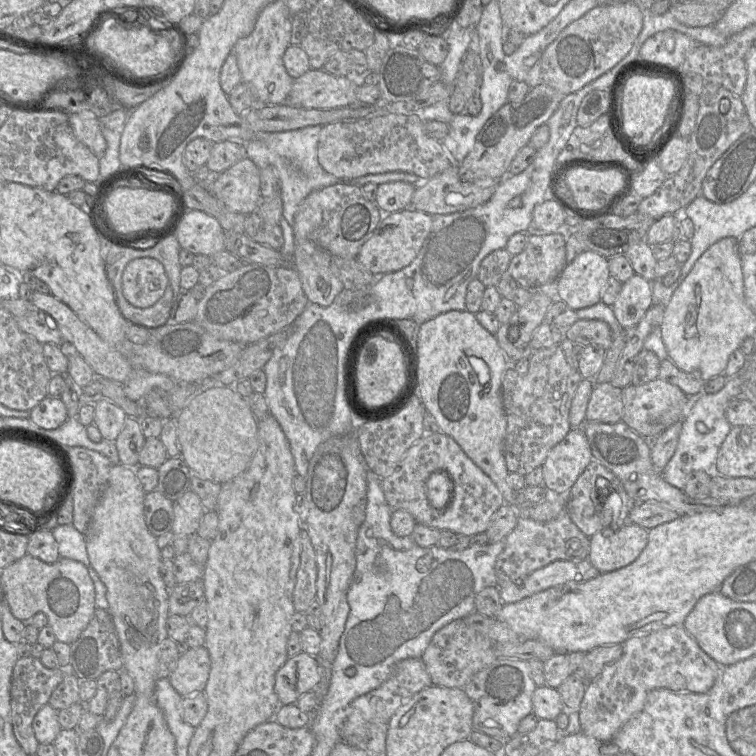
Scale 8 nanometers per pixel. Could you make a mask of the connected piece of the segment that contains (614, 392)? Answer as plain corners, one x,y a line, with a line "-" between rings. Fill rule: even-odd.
610,382
595,383
586,411
586,421
617,423
622,421
623,389

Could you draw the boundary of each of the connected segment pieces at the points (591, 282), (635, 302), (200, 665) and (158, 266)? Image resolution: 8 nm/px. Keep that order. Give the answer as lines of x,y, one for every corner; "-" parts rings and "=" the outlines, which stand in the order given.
587,249
566,264
552,294
577,311
602,301
609,277
608,259
=
635,273
622,284
612,308
623,329
633,330
652,305
651,281
=
205,646
189,648
186,653
180,655
169,681
183,698
189,697
204,691
210,668
211,660
=
143,257
130,261
122,275
124,298
136,308
155,305
165,293
169,279
161,262

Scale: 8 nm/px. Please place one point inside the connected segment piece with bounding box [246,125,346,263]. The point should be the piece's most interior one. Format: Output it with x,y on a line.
293,153

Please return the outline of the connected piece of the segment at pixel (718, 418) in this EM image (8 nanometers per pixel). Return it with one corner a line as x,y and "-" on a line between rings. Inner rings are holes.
735,374
728,377
725,386
719,392
698,395
696,402
682,420
683,426
676,451
662,470
662,475
669,484
684,490
691,472
697,470
714,471
718,451
732,429
725,411
731,400
741,396
741,386
741,375

